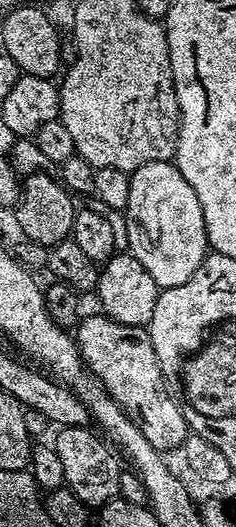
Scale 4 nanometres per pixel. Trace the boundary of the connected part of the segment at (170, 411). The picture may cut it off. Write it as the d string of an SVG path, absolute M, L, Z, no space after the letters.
M102 312L86 318L78 323L73 334L84 367L109 397L133 419L137 428L141 428L145 440L149 440L153 448L160 452L178 451L187 438L189 427L182 405L157 364L157 356L146 329L115 322Z

